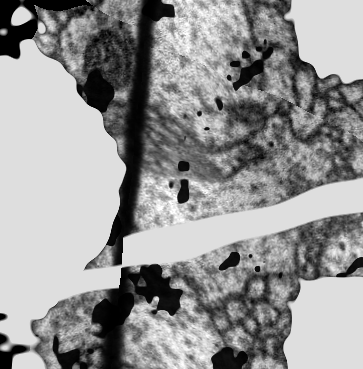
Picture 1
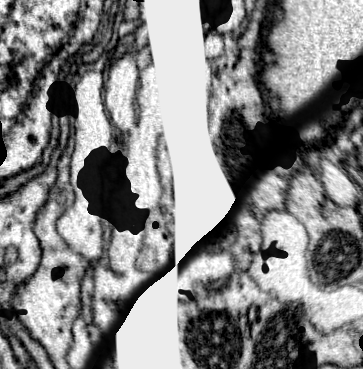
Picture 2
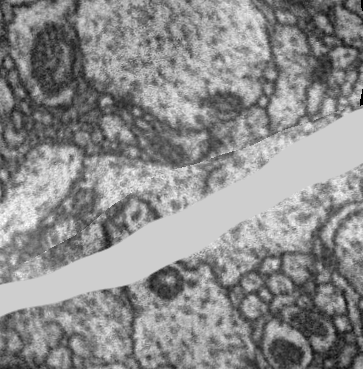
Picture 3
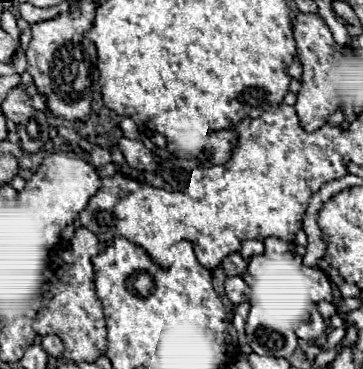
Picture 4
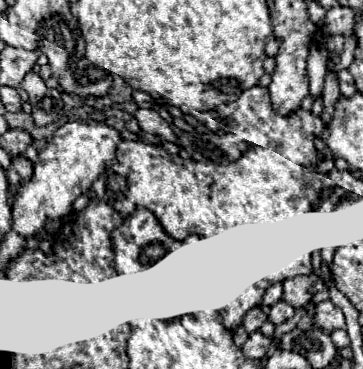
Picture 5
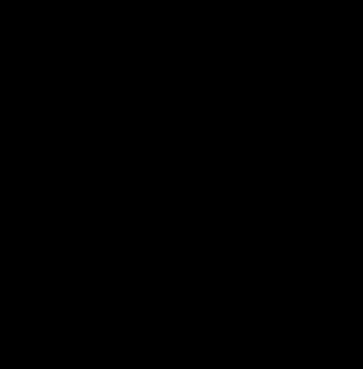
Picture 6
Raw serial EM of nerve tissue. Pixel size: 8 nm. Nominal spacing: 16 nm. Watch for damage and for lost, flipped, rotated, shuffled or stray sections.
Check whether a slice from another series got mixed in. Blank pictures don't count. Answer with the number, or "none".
2

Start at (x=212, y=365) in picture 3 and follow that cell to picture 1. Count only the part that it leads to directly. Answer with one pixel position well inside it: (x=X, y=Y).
(x=150, y=322)

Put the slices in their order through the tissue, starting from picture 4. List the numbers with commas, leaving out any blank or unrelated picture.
4, 3, 5, 1

